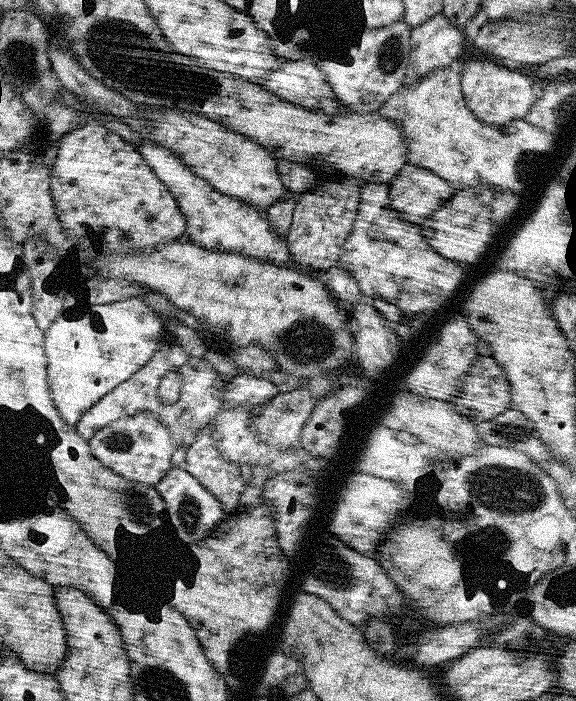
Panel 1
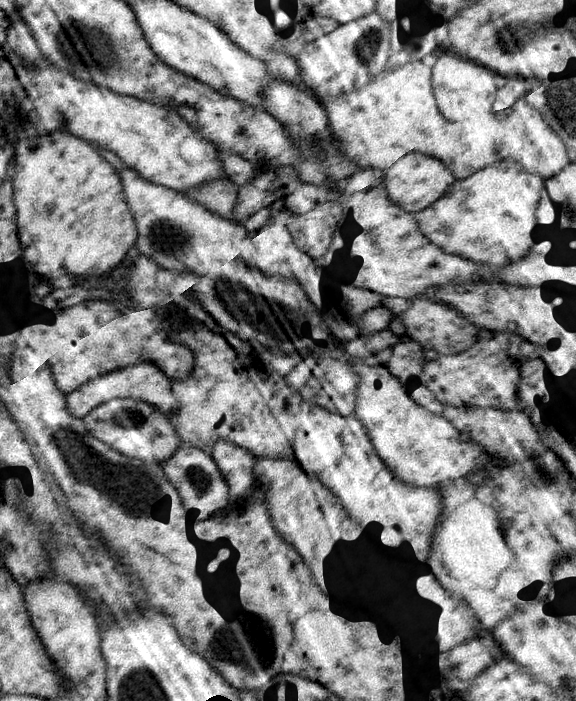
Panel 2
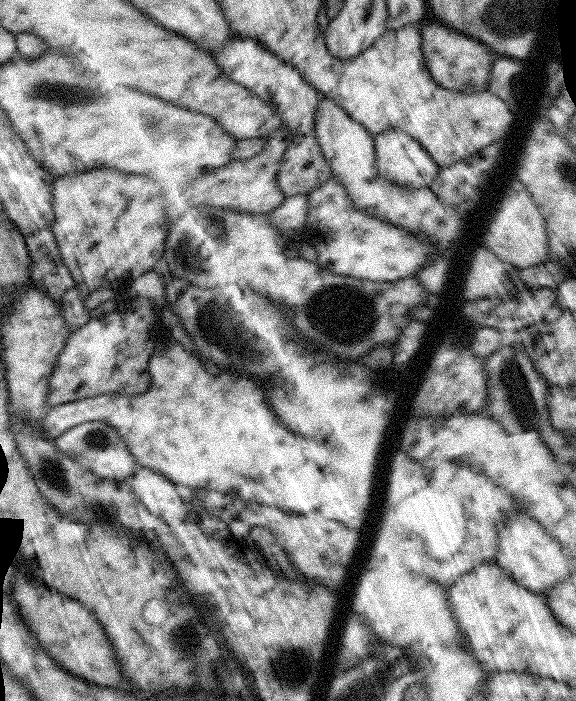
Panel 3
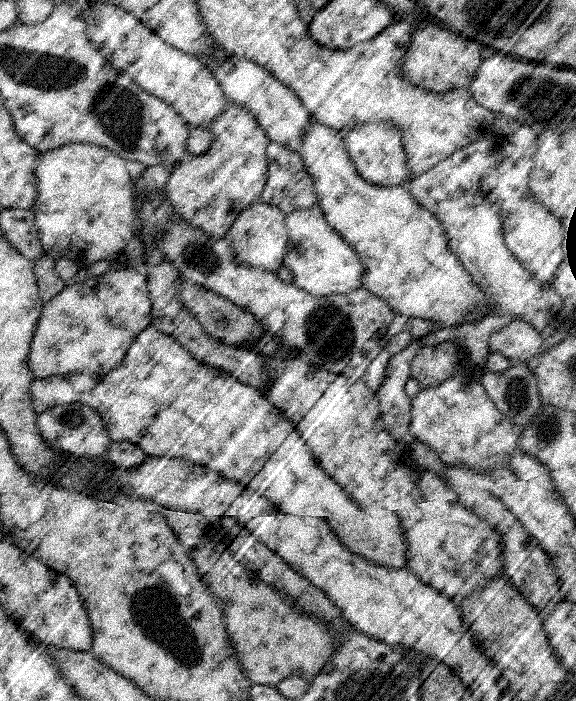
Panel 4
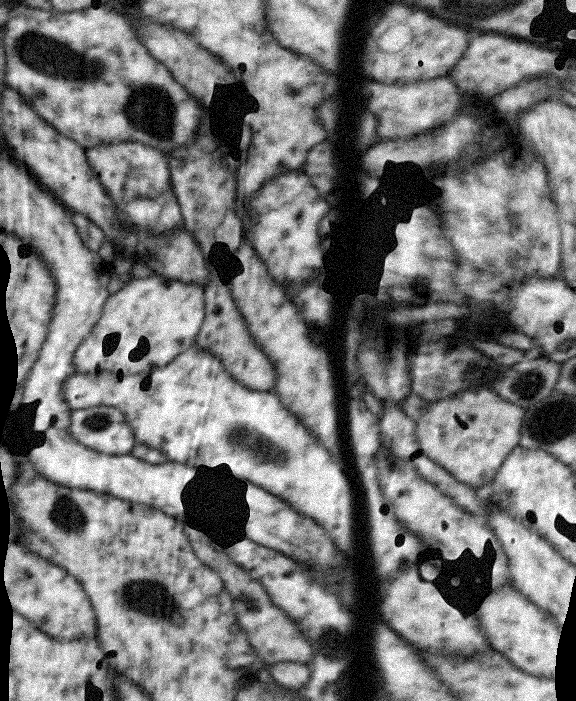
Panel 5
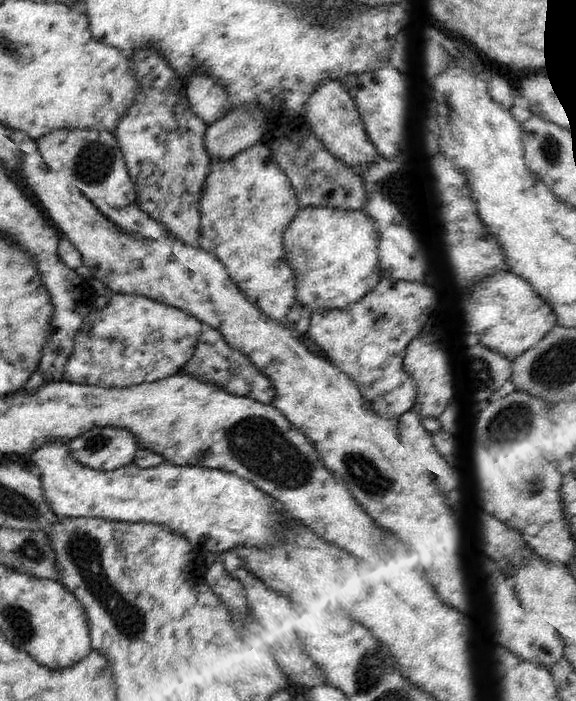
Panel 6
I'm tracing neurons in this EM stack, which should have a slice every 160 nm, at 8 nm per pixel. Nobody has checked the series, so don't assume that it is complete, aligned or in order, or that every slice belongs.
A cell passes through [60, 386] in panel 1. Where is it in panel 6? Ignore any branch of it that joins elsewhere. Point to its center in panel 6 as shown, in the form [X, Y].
[136, 342]

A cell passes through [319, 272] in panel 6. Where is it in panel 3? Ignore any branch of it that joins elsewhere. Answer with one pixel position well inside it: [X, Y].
[357, 246]

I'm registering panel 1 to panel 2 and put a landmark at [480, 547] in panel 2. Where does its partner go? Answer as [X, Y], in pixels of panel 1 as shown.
[425, 545]

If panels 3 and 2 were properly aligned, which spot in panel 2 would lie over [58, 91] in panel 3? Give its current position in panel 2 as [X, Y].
[45, 63]

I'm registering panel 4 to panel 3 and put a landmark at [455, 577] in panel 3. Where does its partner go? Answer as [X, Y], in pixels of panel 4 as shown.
[482, 609]

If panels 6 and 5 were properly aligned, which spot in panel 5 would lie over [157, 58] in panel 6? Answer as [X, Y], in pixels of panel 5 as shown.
[195, 82]

